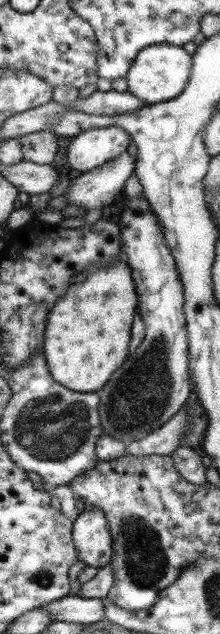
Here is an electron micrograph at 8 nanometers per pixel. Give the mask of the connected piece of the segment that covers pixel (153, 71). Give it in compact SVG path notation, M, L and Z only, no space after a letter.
M151 44L138 51L128 73L126 84L128 93L136 96L146 105L170 100L184 90L191 72L191 56L186 54L182 47L169 44Z

